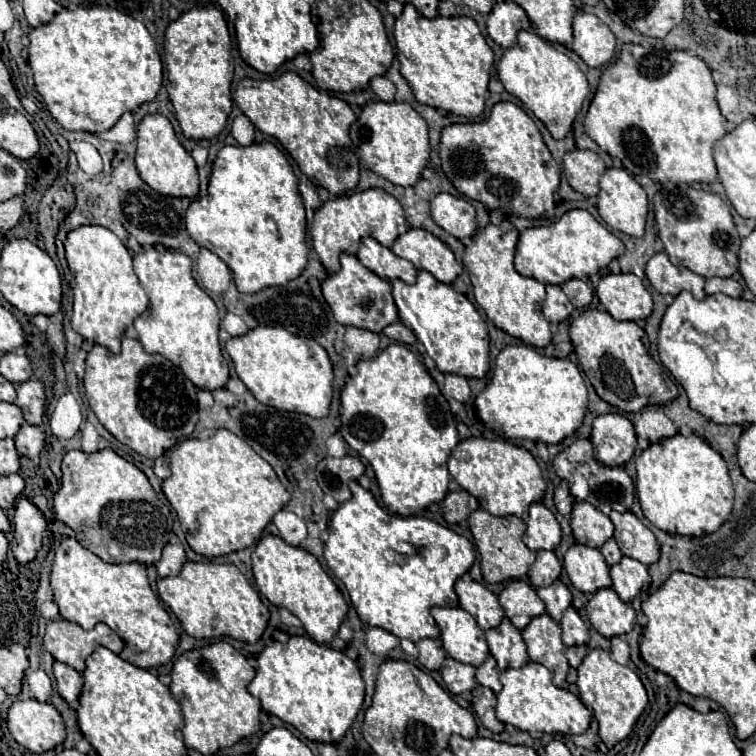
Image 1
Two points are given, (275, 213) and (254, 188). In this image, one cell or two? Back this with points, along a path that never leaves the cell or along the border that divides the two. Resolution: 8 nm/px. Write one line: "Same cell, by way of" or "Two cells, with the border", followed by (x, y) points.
Same cell, by way of (263, 190)

